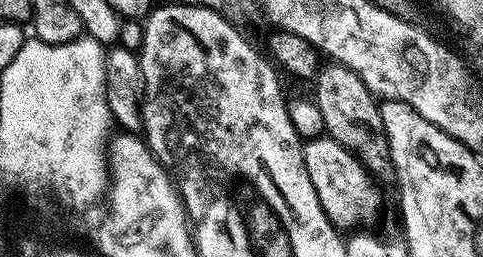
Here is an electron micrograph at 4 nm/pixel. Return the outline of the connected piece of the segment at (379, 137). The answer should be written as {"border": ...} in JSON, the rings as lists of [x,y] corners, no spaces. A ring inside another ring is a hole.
{"border":[[[329,60],[317,69],[314,84],[314,100],[318,103],[318,111],[322,111],[324,133],[356,154],[373,174],[391,174],[392,163],[388,160],[388,144],[380,118],[380,107],[366,83],[362,83],[360,76],[350,71],[350,67]]]}

